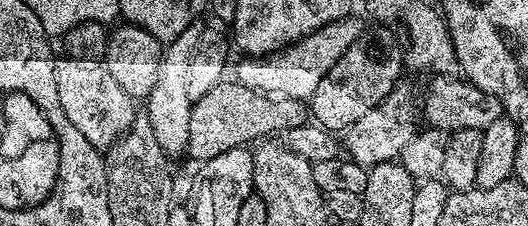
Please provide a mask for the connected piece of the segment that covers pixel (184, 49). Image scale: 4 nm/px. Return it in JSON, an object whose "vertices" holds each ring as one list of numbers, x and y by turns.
{"vertices":[[195,24,189,26,180,36,173,38,165,47,162,63,158,69,158,79,152,88,150,97,145,99,144,113,152,124,152,132,156,132,156,140,160,140,160,148,164,148,167,156,186,154,188,144,188,120,192,105,188,96,188,68,194,59,194,51,198,49,198,41,202,39,203,27]]}

